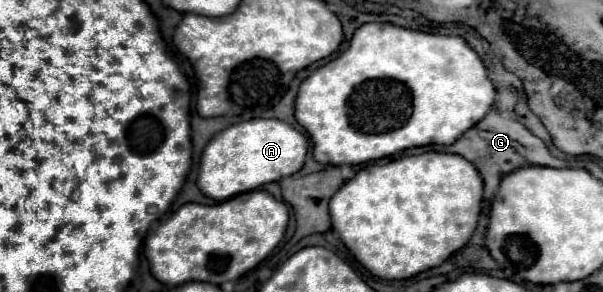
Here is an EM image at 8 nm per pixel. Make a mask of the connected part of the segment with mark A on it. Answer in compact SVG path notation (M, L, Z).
M253 118L231 125L217 133L201 155L197 187L215 201L225 201L233 195L253 191L265 183L279 181L297 173L307 155L307 137L285 121Z

